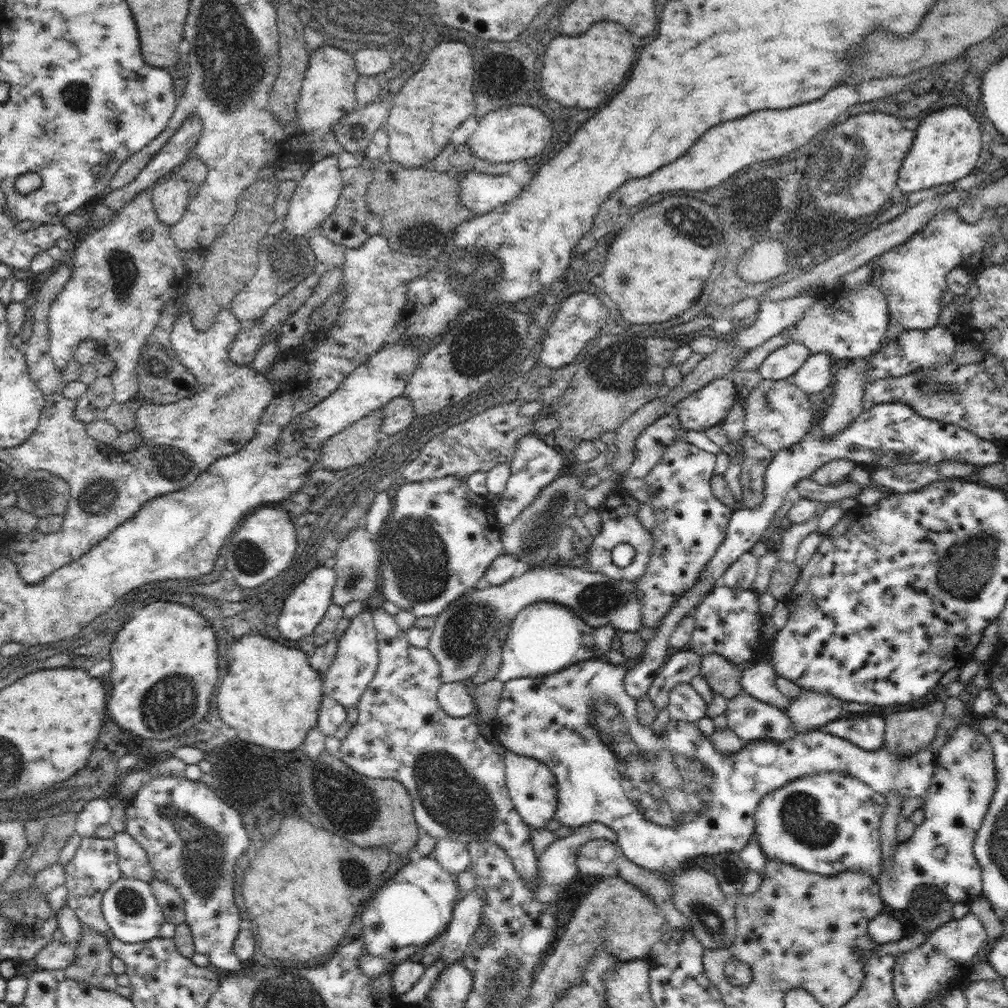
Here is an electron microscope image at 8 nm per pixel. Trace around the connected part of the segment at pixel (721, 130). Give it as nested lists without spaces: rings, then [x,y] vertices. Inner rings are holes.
[[[882,78],[882,80],[868,80],[868,82],[848,82],[834,85],[821,99],[799,104],[784,110],[762,110],[751,112],[740,120],[728,120],[704,132],[704,136],[679,159],[672,164],[663,166],[660,170],[652,172],[646,178],[628,179],[619,189],[618,196],[624,206],[632,208],[642,201],[646,201],[652,194],[662,194],[668,190],[678,188],[712,188],[712,184],[720,184],[744,168],[744,164],[754,164],[756,160],[768,160],[772,156],[784,156],[806,142],[810,142],[820,130],[824,130],[832,120],[840,116],[838,110],[850,108],[852,104],[878,100],[888,94],[900,92],[900,88],[908,86],[906,78]],[[856,84],[856,86],[852,86]]]

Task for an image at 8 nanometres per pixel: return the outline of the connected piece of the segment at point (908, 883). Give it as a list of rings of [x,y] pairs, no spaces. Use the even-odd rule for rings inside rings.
[[[970,724],[960,725],[948,743],[944,744],[944,747],[935,756],[932,782],[924,795],[924,822],[920,826],[916,826],[914,834],[909,836],[908,840],[897,844],[896,852],[893,855],[892,871],[888,873],[882,865],[883,871],[878,884],[887,910],[908,908],[913,890],[919,884],[934,884],[942,889],[953,903],[963,902],[968,906],[976,896],[982,895],[981,868],[974,856],[973,844],[977,830],[982,826],[988,813],[996,787],[992,744],[988,742],[988,738],[978,727],[970,726]]]

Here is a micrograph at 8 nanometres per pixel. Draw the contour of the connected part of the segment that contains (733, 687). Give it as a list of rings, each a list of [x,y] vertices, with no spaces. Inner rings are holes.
[[[705,654],[701,657],[700,675],[706,679],[711,691],[724,699],[731,700],[739,695],[742,671],[741,665],[735,665],[721,654]]]

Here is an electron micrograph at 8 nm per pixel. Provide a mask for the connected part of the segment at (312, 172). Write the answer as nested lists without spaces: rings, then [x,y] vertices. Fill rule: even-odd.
[[[336,155],[324,157],[310,167],[305,176],[297,183],[284,220],[284,231],[288,231],[296,237],[304,237],[305,234],[322,225],[322,222],[336,209],[339,197],[342,195],[344,184],[340,171]]]

